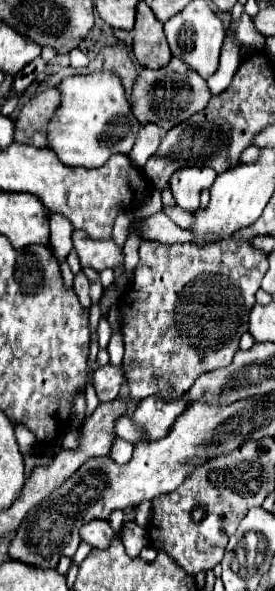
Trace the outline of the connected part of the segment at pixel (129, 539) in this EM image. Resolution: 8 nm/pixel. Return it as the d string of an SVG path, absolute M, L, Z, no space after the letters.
M126 523L124 525L124 549L130 559L136 559L142 551L142 547L148 545L148 533L144 527L136 523Z

